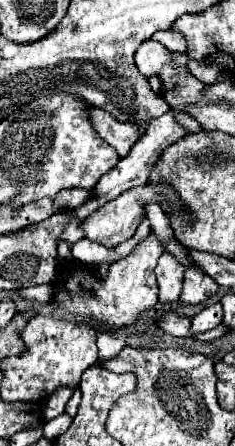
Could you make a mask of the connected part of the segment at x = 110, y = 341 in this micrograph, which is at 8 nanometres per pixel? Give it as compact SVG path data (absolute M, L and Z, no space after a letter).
M98 332L98 350L100 350L100 358L110 358L116 356L116 352L120 352L124 348L124 340L118 340L114 336L110 336L108 332Z

